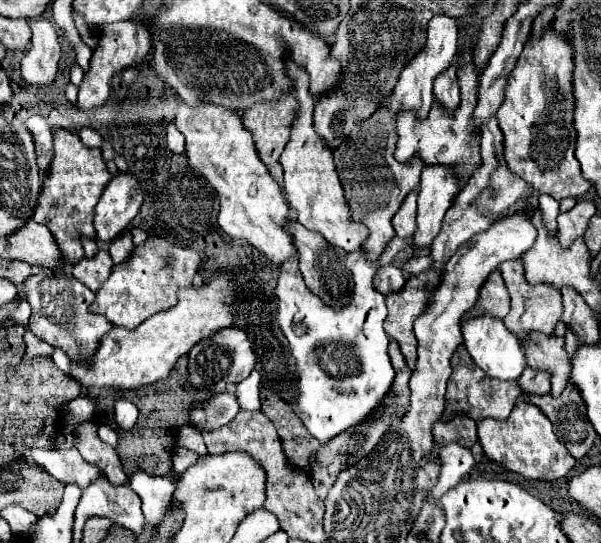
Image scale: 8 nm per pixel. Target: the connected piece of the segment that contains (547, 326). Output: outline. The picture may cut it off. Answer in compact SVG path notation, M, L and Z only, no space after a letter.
M508 261L500 265L500 275L510 293L510 313L502 319L506 329L514 333L522 343L528 341L530 333L538 331L544 335L554 335L554 325L562 317L562 295L550 283L528 283L524 267L520 261Z

